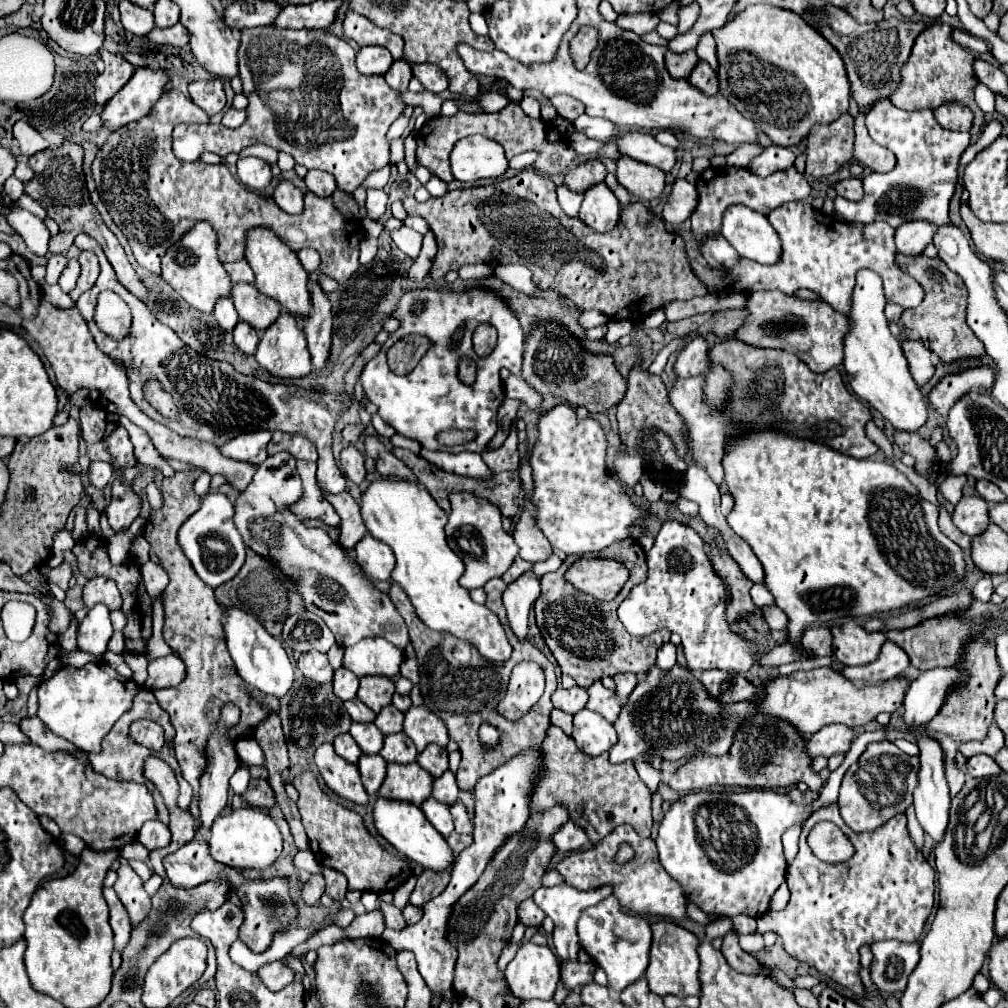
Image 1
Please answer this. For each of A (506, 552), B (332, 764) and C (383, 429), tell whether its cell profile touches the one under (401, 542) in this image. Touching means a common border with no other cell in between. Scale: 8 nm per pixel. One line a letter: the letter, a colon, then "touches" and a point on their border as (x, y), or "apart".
A: touches (454, 553)
B: apart
C: apart

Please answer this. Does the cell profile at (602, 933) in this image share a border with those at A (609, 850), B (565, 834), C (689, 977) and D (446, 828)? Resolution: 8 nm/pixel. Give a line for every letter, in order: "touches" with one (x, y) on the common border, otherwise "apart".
A: touches (633, 913)
B: apart
C: touches (649, 948)
D: apart

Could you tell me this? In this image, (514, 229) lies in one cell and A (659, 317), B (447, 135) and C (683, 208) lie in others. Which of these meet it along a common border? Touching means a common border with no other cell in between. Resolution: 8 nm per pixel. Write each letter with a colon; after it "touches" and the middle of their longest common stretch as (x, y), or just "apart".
A: touches (651, 311)
B: touches (539, 173)
C: touches (663, 220)

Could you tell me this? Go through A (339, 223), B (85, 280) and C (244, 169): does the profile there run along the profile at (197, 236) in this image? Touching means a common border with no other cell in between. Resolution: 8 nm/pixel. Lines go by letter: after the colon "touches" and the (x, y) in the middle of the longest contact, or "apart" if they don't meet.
A: touches (188, 231)
B: apart
C: apart

